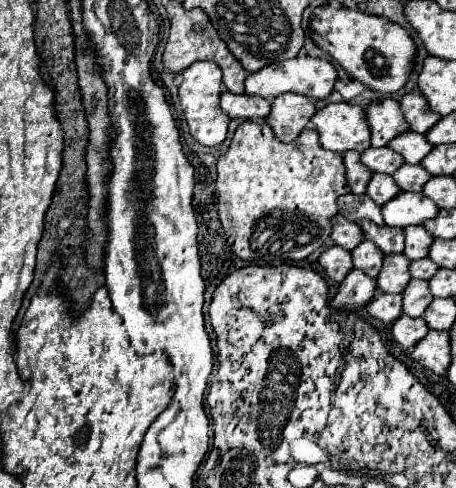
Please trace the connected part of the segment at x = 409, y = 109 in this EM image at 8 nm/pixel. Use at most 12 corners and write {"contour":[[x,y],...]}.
{"contour":[[418,92],[400,98],[412,132],[428,132],[440,118]]}

